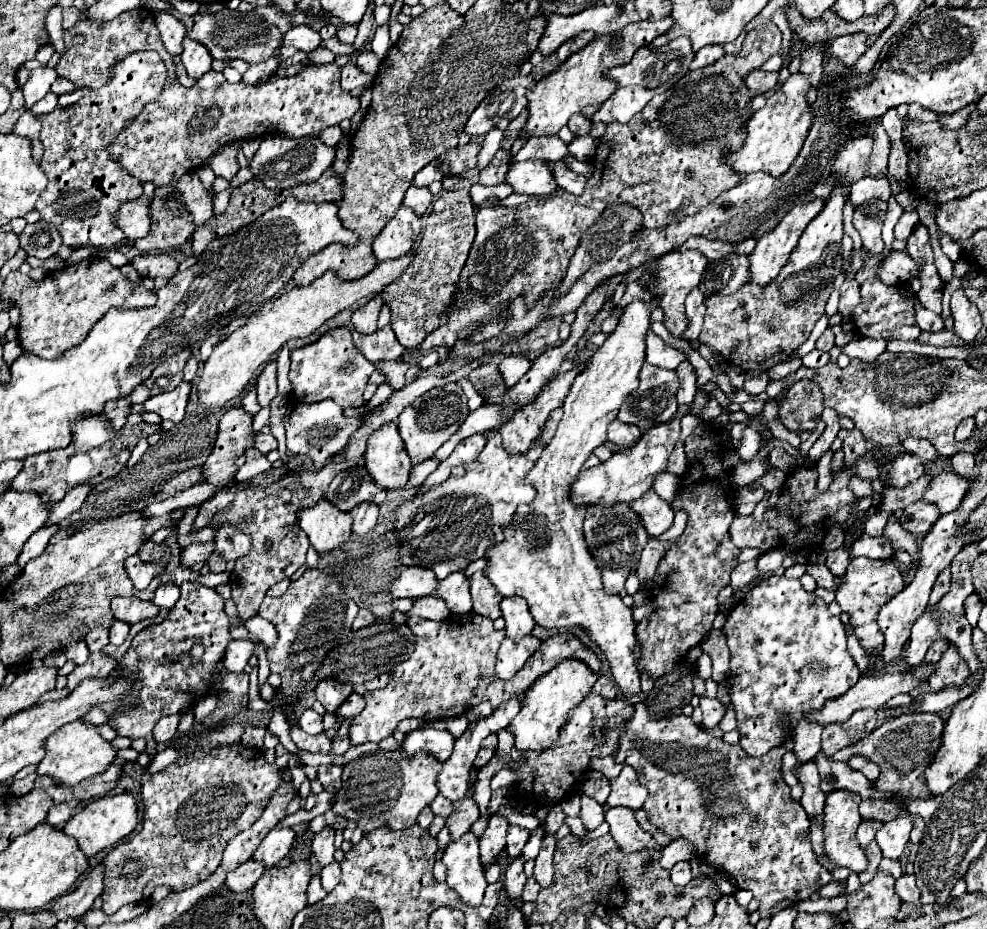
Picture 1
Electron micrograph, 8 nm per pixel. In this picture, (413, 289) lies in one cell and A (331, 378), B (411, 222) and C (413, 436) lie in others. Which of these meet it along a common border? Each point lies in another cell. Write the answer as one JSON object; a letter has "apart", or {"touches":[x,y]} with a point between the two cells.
{"A":"apart","B":{"touches":[422,225]},"C":"apart"}

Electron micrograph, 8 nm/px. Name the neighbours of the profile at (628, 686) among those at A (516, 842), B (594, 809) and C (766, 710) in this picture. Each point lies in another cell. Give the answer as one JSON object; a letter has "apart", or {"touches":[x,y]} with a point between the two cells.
{"A":"apart","B":"apart","C":"apart"}

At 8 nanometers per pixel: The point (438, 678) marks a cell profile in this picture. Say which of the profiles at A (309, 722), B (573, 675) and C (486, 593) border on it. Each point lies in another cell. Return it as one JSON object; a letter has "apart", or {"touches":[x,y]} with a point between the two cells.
{"A":"apart","B":{"touches":[561,663]},"C":{"touches":[483,615]}}

